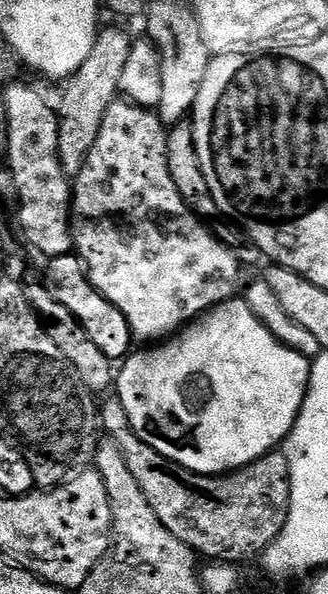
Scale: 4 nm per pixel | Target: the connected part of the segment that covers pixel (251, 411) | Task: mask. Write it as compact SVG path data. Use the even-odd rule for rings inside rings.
M241 297L219 302L161 344L131 353L116 374L117 401L128 412L130 427L160 456L197 474L229 474L285 443L304 404L311 359L288 348L248 308Z

